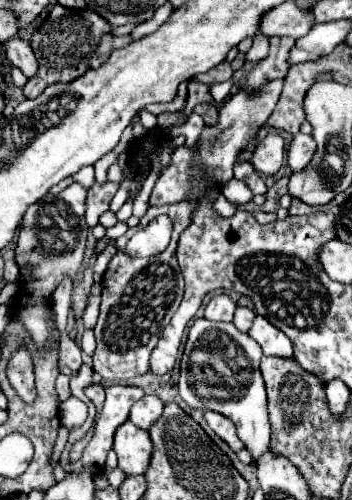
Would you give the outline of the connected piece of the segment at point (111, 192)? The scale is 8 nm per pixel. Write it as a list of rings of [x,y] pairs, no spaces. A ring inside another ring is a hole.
[[[93,184],[89,190],[87,190],[87,212],[85,212],[85,218],[87,218],[87,226],[93,228],[97,226],[99,222],[99,216],[109,210],[109,202],[111,198],[115,196],[119,184]]]

